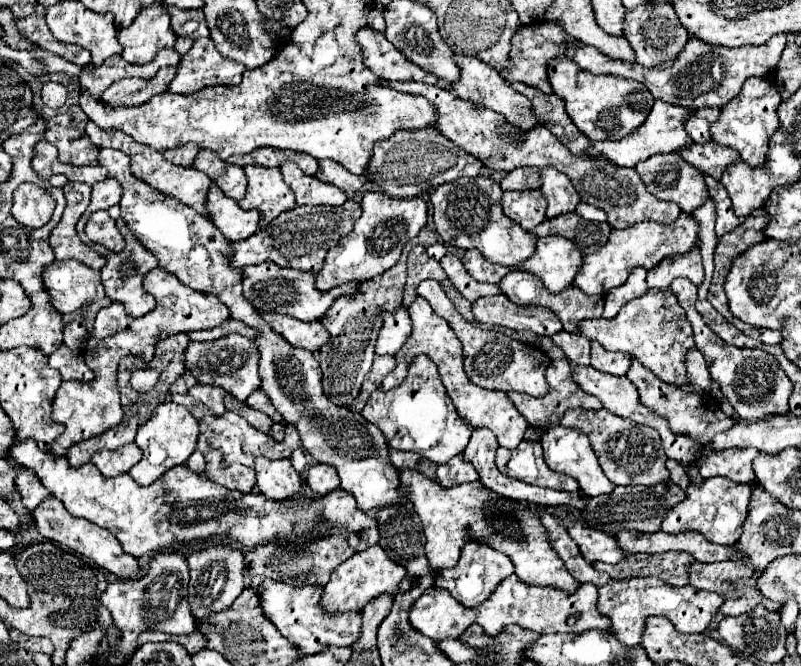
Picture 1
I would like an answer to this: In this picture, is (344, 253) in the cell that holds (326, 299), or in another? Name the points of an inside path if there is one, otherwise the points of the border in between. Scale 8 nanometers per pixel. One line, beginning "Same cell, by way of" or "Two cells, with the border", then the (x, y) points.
Two cells, with the border (316, 275), (314, 287), (321, 292), (328, 292), (329, 290), (336, 288), (337, 286), (342, 286), (343, 284), (358, 283)

